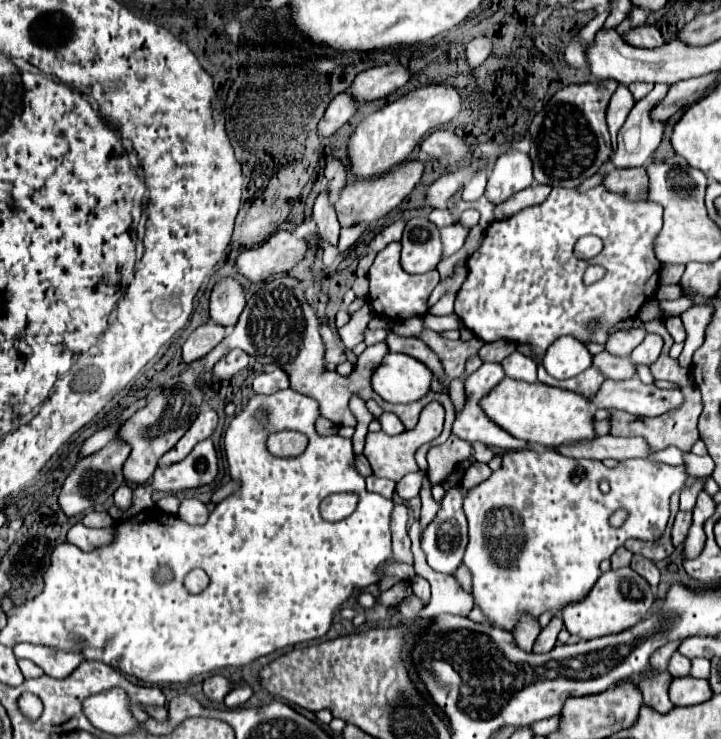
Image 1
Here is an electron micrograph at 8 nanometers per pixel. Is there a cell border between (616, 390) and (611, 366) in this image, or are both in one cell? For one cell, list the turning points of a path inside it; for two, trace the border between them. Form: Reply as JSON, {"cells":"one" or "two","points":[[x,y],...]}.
{"cells":"two","points":[[606,378],[614,379],[615,381],[622,381],[632,379],[634,376],[636,376]]}

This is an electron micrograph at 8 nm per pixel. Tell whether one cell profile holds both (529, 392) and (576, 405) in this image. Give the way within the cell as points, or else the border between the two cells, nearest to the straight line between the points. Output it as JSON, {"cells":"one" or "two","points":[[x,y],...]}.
{"cells":"one","points":[[535,406]]}

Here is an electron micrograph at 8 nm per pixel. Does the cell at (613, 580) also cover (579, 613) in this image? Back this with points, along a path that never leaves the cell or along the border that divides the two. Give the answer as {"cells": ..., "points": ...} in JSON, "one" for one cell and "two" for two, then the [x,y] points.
{"cells":"one","points":[[596,612]]}

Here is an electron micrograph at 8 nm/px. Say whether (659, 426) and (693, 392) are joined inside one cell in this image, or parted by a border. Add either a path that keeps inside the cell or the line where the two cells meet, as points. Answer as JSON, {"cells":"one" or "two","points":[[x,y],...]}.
{"cells":"one","points":[[673,434]]}

